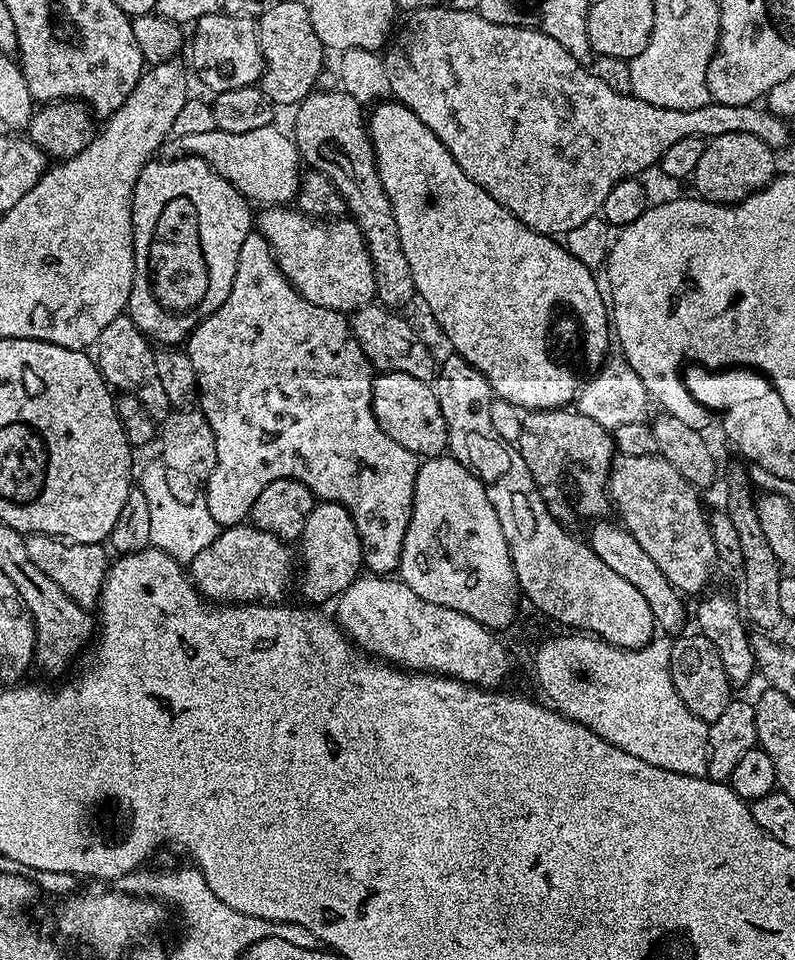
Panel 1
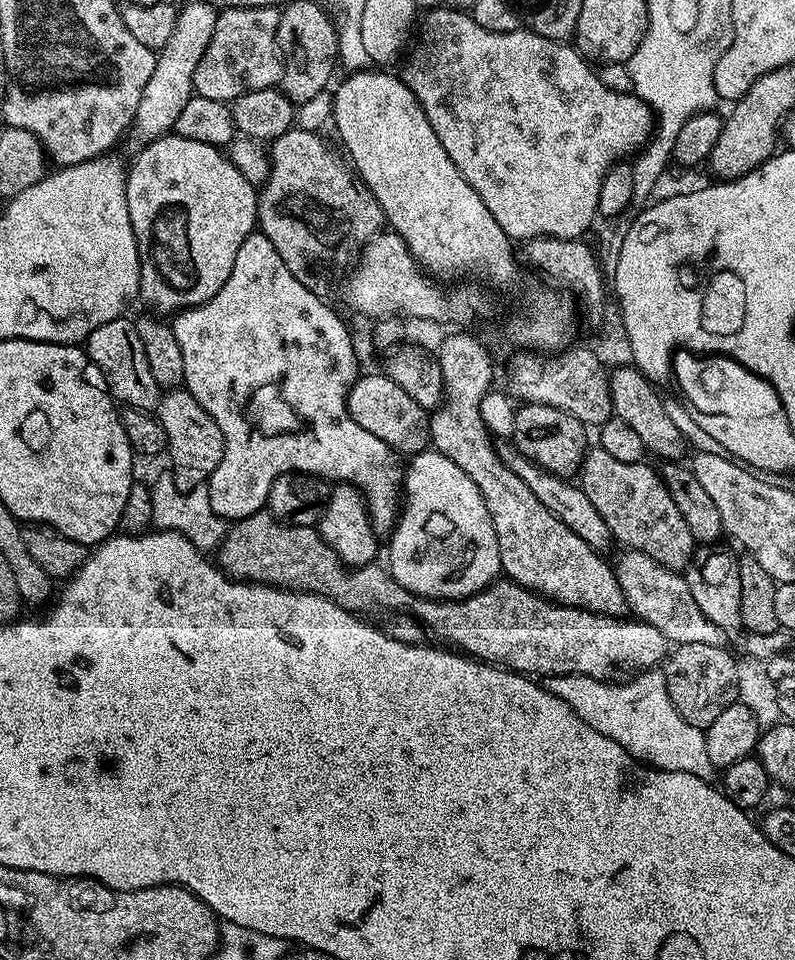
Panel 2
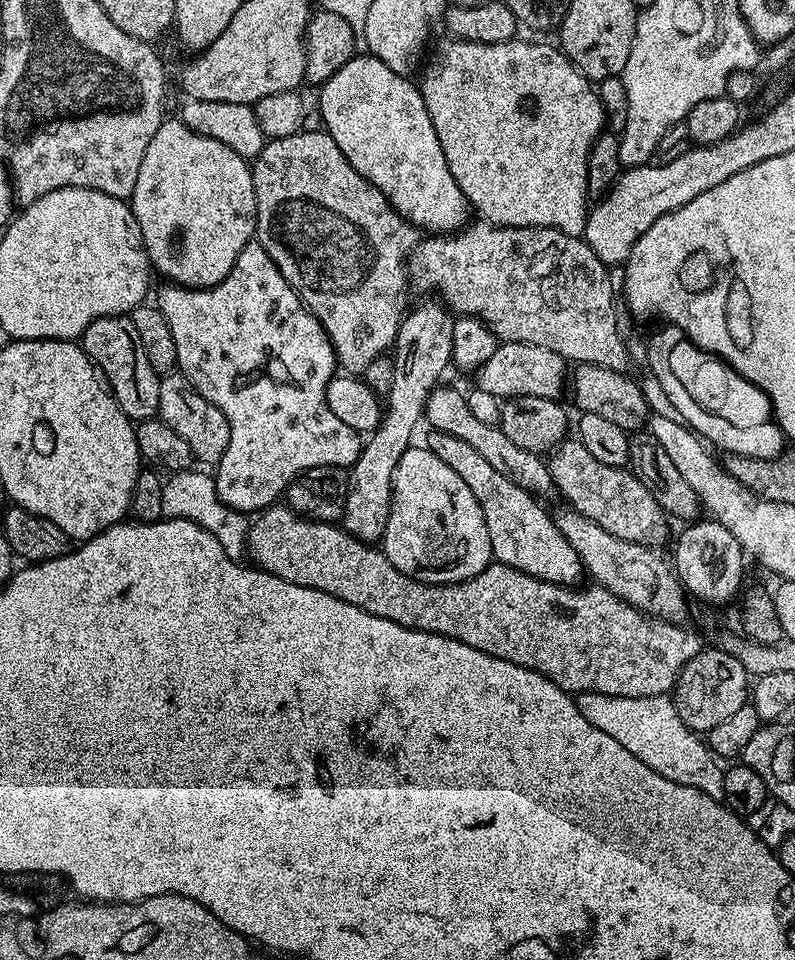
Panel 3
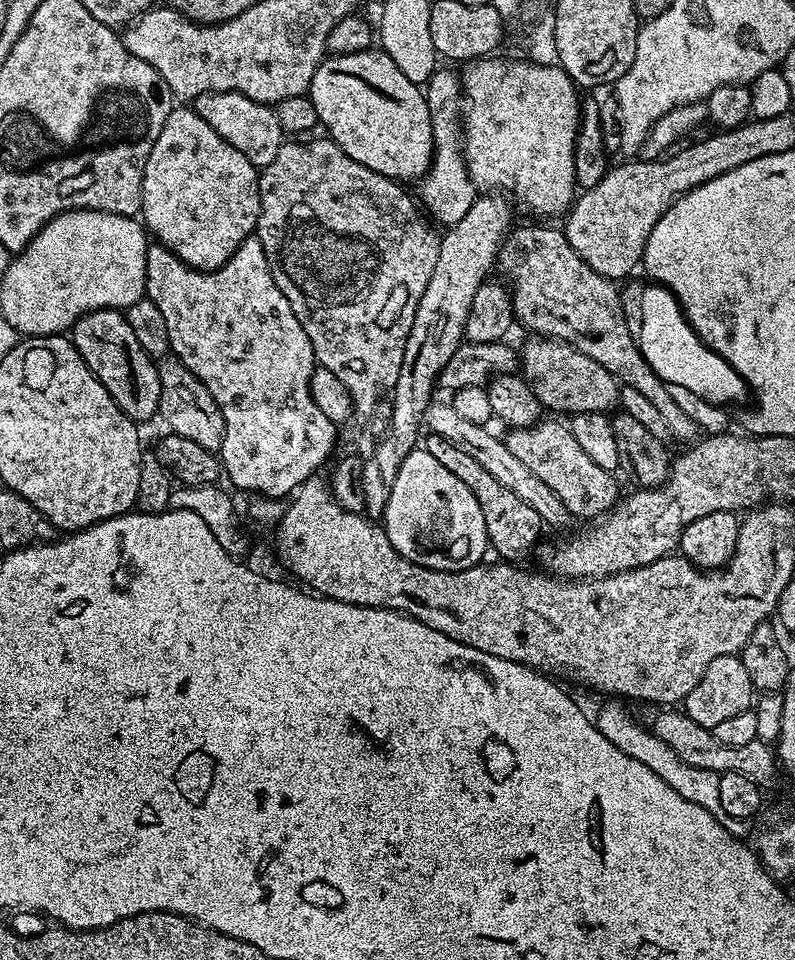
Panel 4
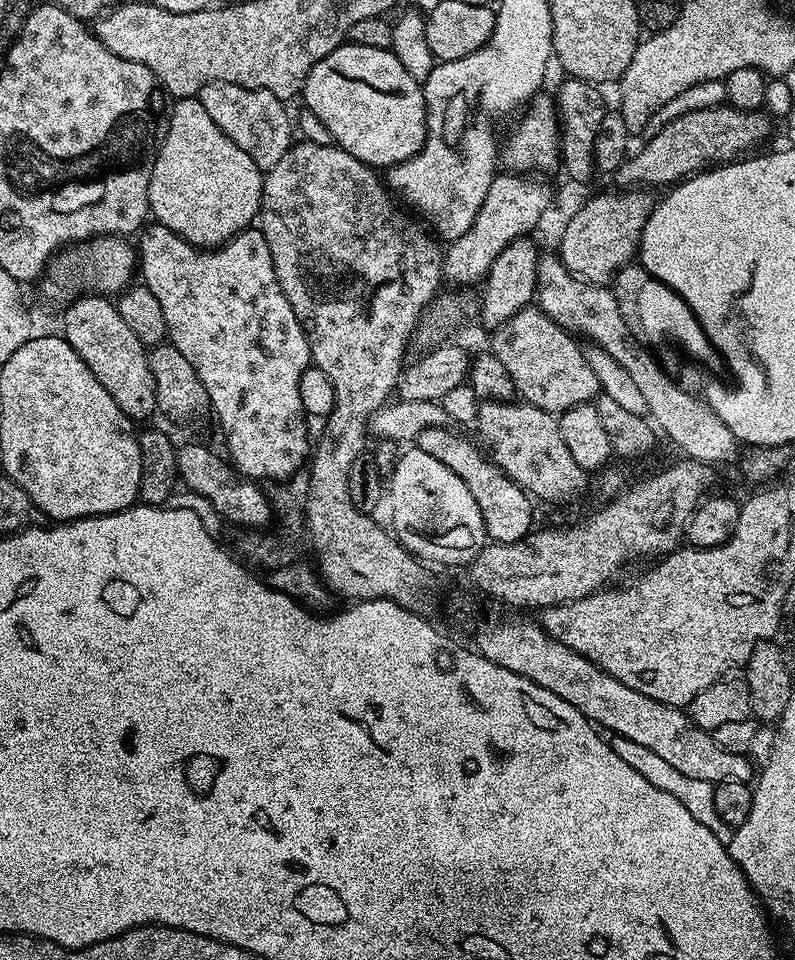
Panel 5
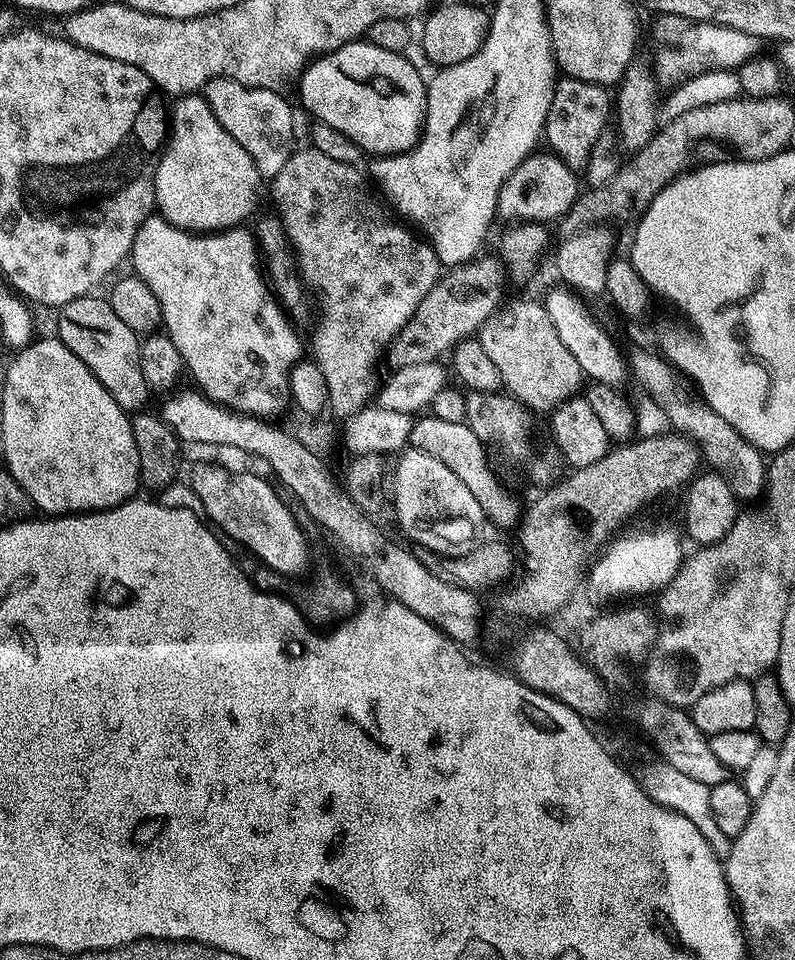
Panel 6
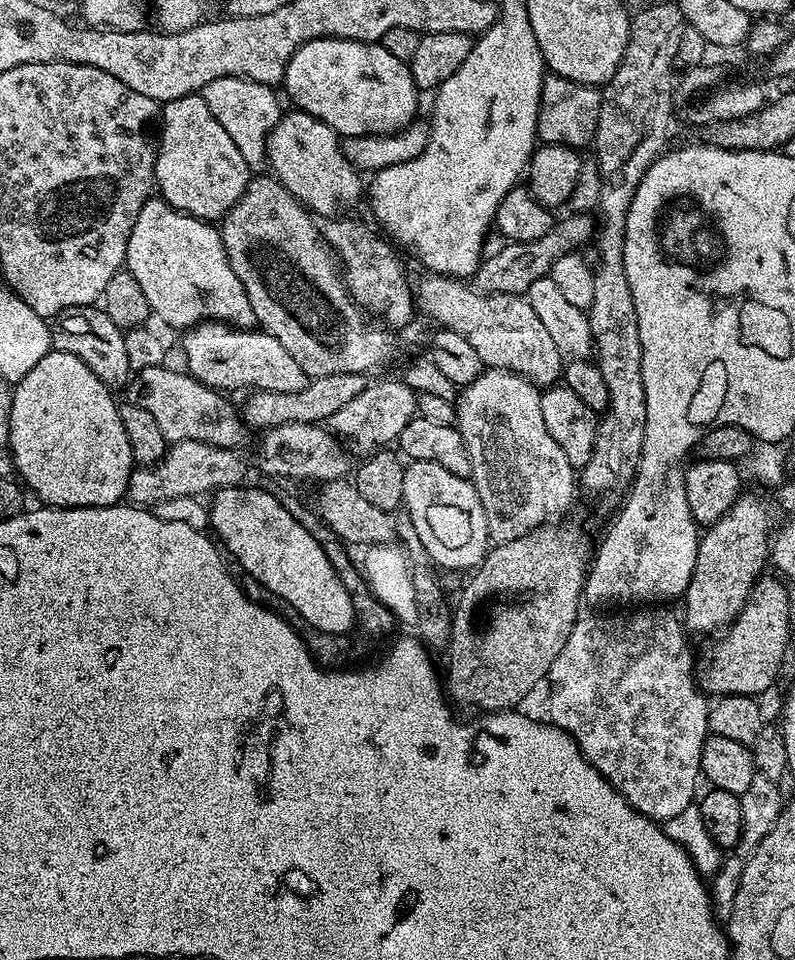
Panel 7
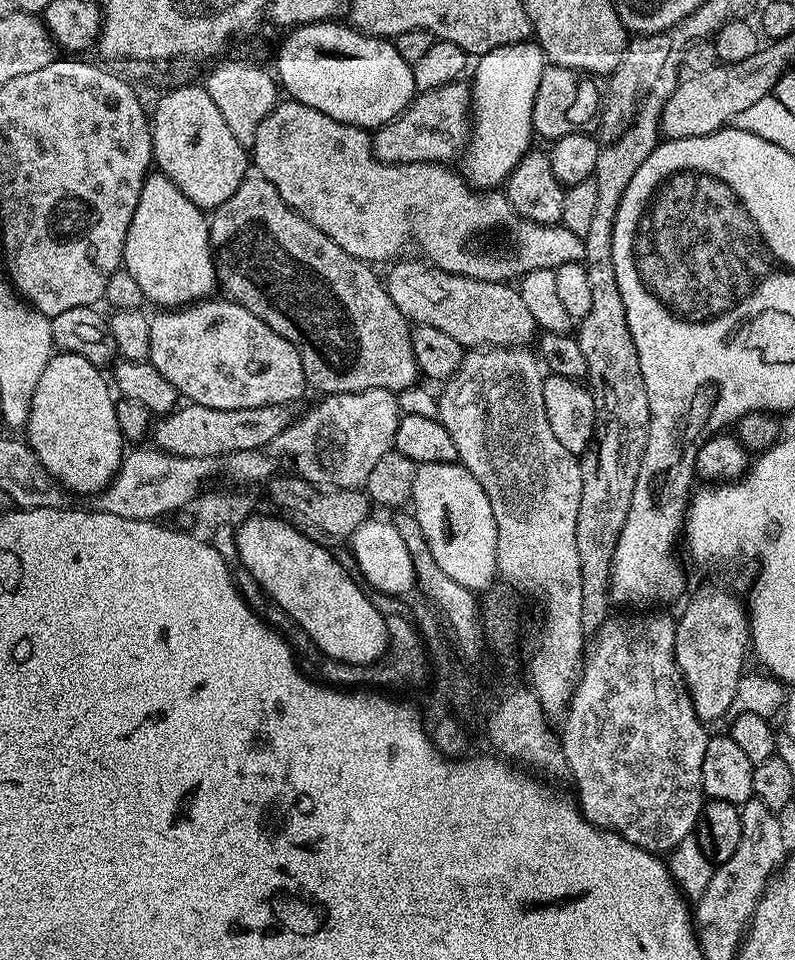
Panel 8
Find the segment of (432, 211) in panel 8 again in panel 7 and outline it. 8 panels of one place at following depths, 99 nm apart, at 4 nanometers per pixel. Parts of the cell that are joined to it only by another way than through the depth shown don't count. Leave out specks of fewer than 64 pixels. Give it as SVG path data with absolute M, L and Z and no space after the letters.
M285 111L274 126L268 139L268 165L271 175L290 190L309 212L332 218L339 208L361 199L361 173L346 158L341 137L326 122L314 118L309 112Z

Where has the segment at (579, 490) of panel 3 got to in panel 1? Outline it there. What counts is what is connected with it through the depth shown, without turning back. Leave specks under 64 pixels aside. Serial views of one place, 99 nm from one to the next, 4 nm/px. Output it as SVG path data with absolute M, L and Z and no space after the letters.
M657 454L642 458L617 455L608 475L608 494L614 512L620 515L619 523L654 558L668 583L681 594L703 593L712 580L712 571L718 568L718 559L708 525L709 513L700 505L701 493Z

